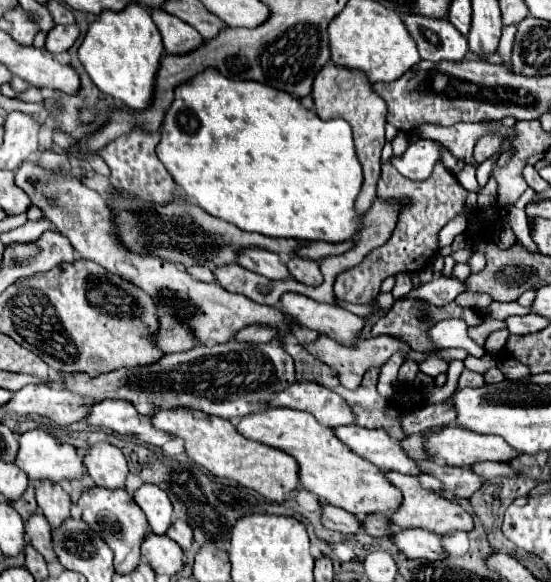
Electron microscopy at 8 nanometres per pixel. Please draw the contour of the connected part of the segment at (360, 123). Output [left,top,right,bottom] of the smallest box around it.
[312,63,386,217]

